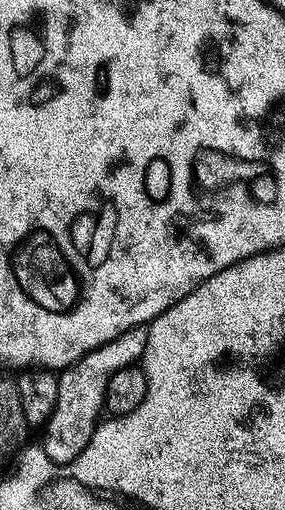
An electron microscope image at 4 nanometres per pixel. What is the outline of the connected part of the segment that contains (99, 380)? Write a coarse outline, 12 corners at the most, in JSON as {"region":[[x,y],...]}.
{"region":[[146,328],[61,369],[40,447],[70,464],[104,412],[108,378],[137,365]]}

